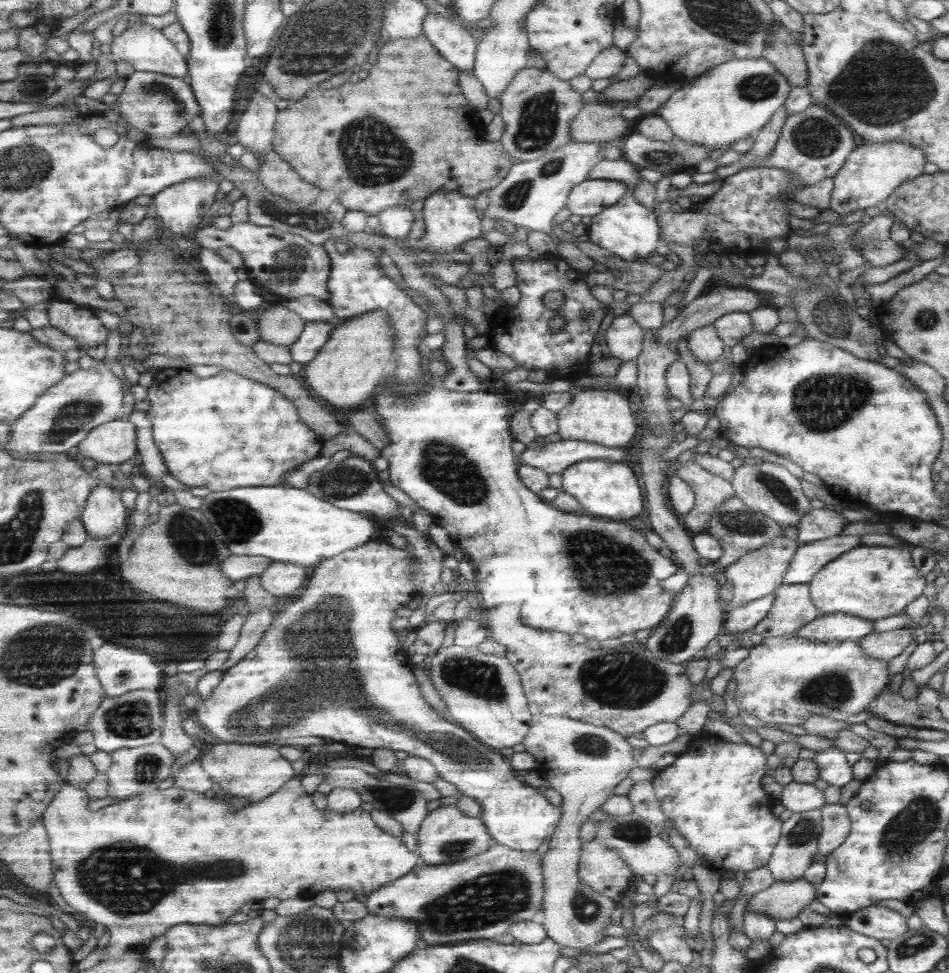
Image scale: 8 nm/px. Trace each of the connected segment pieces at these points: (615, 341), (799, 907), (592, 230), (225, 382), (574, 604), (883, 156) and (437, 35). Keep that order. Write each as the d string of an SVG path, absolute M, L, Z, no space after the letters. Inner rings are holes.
M630 315L615 316L606 330L608 354L622 362L636 360L642 350L644 330Z
M804 879L774 881L765 890L753 894L746 902L745 910L764 913L777 920L797 917L817 898L817 885Z
M628 192L616 204L595 214L592 223L583 230L591 242L598 244L604 250L609 250L614 256L626 262L647 262L654 254L662 254L657 215L656 211L642 206L636 201L634 194Z
M166 368L161 369L154 378L154 384L149 389L148 400L151 401L151 408L148 410L155 428L155 441L164 453L169 472L178 481L186 484L188 487L209 488L213 491L225 491L239 489L242 487L253 486L282 486L287 482L289 472L298 470L300 466L304 466L310 460L316 460L322 455L325 439L322 438L307 422L303 421L300 416L299 407L289 399L287 395L282 394L279 390L270 388L267 383L256 382L256 379L248 378L237 372L222 371L222 374L214 376L214 378L196 376L195 371L190 371L181 368Z
M437 383L434 387L424 385L424 392L416 394L414 397L400 396L400 393L392 392L395 386L389 385L378 394L376 406L378 414L381 415L388 434L392 437L392 442L388 448L382 450L382 455L390 462L389 472L392 484L406 492L414 499L418 506L425 509L435 518L435 524L445 528L452 539L453 546L461 550L472 562L475 569L475 580L477 582L478 604L485 610L494 610L500 605L516 603L519 605L519 614L522 621L528 626L536 626L536 630L558 630L566 634L582 634L585 642L602 642L608 638L620 638L622 634L634 634L638 630L653 630L658 626L672 607L676 594L663 591L662 580L666 580L678 572L678 566L672 562L671 558L664 558L658 550L654 550L647 542L645 535L639 530L634 530L628 524L622 522L602 522L592 516L576 516L575 513L566 513L558 510L549 501L532 491L522 480L518 478L516 470L516 458L512 456L512 436L511 428L508 428L508 398L498 396L497 393L490 393L487 390L474 392L454 392L444 384Z
M904 141L860 142L833 178L830 209L836 214L846 216L885 201L902 183L920 177L926 162L927 158L921 148Z
M430 13L425 22L425 35L460 71L474 74L477 38L462 20L448 19L437 13Z

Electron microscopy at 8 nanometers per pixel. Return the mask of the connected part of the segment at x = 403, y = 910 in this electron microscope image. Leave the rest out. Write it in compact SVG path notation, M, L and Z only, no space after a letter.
M493 843L486 853L460 862L436 866L421 863L406 877L372 893L367 901L369 911L385 917L404 917L416 921L421 926L424 942L434 946L492 939L506 934L515 922L535 920L542 914L544 887L541 858L542 855L536 852L516 851Z

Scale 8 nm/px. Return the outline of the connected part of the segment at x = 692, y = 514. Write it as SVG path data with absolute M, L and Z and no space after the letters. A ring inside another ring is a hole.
M696 461L674 463L671 469L673 475L687 482L695 492L694 508L681 518L685 528L693 534L708 533L708 519L713 510L725 503L727 498L734 497L731 482L708 472Z

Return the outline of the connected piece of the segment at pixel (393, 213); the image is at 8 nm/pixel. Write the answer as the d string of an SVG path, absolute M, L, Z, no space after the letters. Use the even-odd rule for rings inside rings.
M393 206L379 214L380 234L394 239L409 239L417 215L409 206Z

